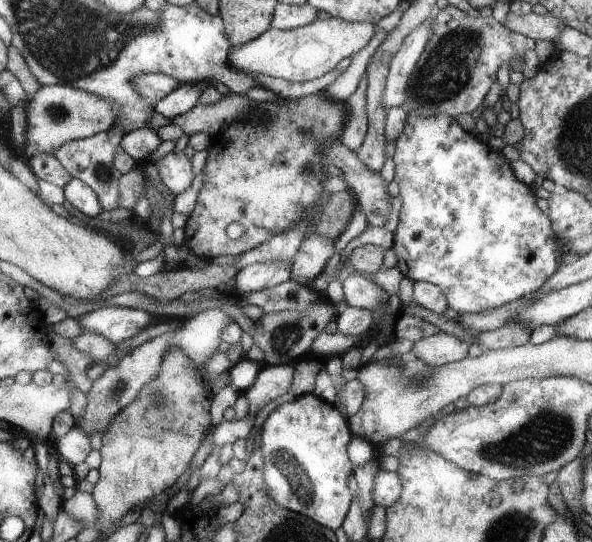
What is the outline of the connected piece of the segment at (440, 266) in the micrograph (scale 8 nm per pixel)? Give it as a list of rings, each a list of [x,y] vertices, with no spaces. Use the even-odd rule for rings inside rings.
[[[439,113],[431,117],[421,115],[408,115],[403,132],[395,140],[395,154],[392,157],[395,162],[394,180],[400,187],[401,204],[400,217],[396,230],[393,232],[393,243],[391,251],[397,257],[397,267],[399,271],[413,281],[429,282],[441,288],[445,294],[449,308],[459,313],[459,315],[476,314],[484,311],[497,309],[506,303],[515,301],[527,295],[534,293],[559,269],[559,266],[566,262],[564,259],[563,247],[559,239],[555,237],[552,229],[551,219],[537,206],[537,197],[534,190],[529,189],[527,185],[519,183],[513,177],[513,171],[507,163],[507,159],[501,153],[495,153],[489,149],[485,143],[477,141],[473,134],[465,133],[457,123],[455,116],[447,113]]]

